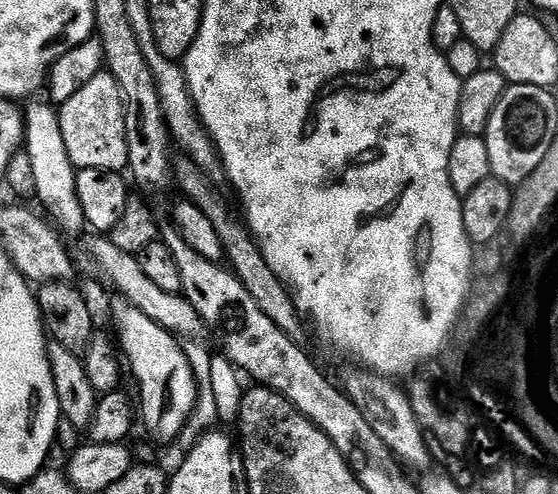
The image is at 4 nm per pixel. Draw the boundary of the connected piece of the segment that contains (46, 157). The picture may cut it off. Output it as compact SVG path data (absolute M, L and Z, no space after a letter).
M48 105L39 106L25 115L25 150L32 158L33 177L36 180L35 194L38 200L40 198L43 201L44 208L48 210L46 213L60 231L84 229L87 220L81 208L81 200L77 200L75 187L77 171L69 160L69 153L65 152L65 140L61 136L56 107Z

